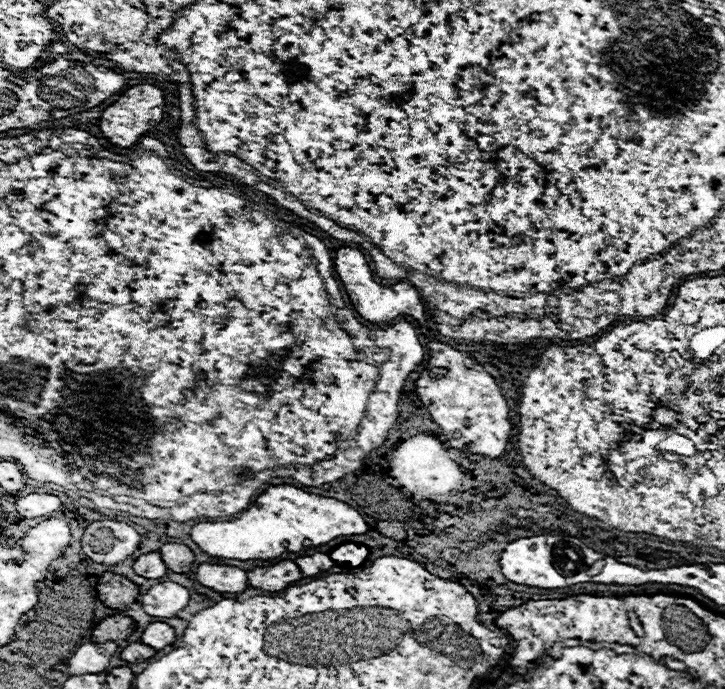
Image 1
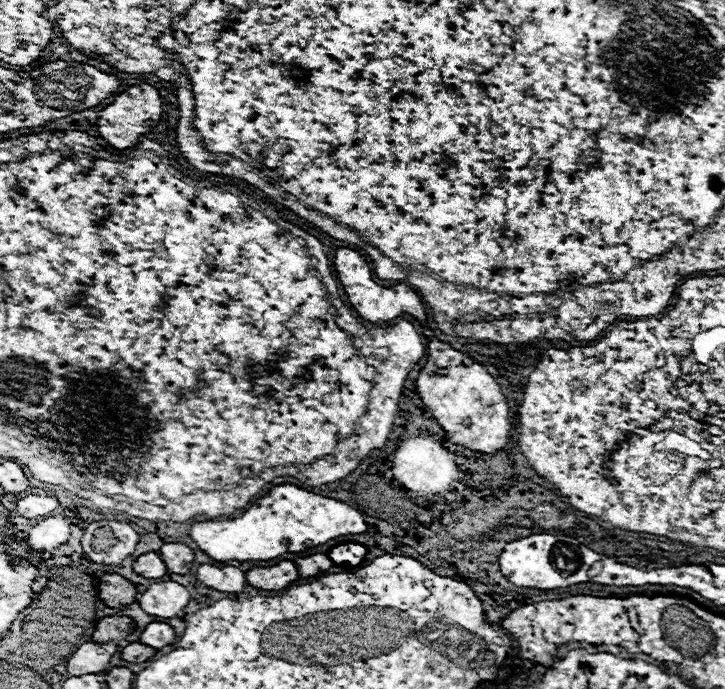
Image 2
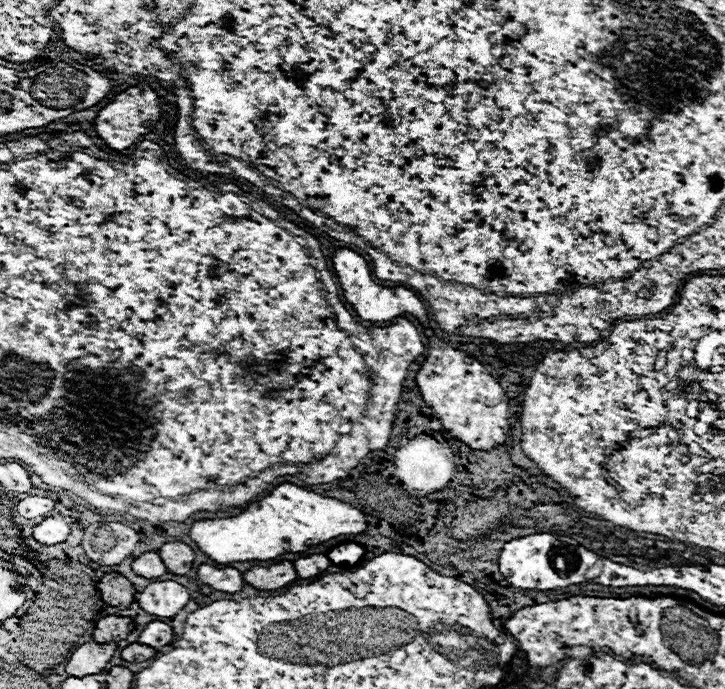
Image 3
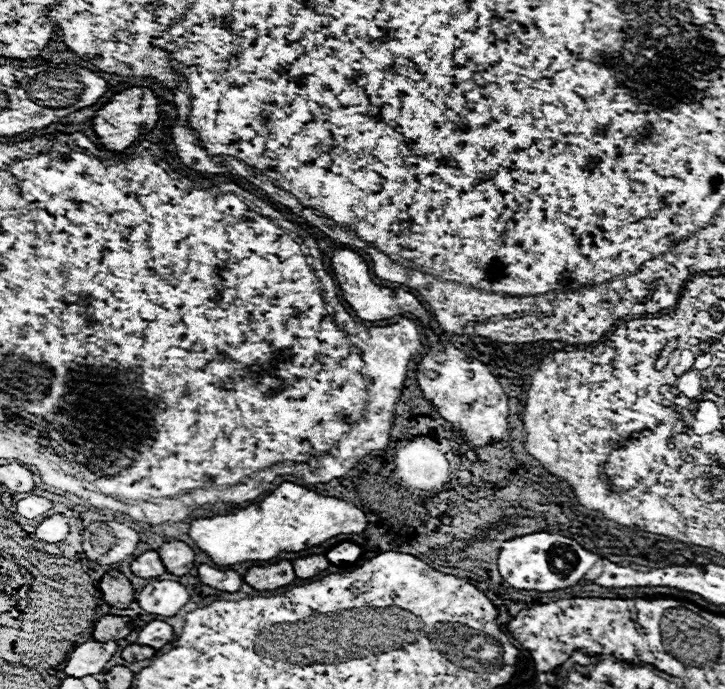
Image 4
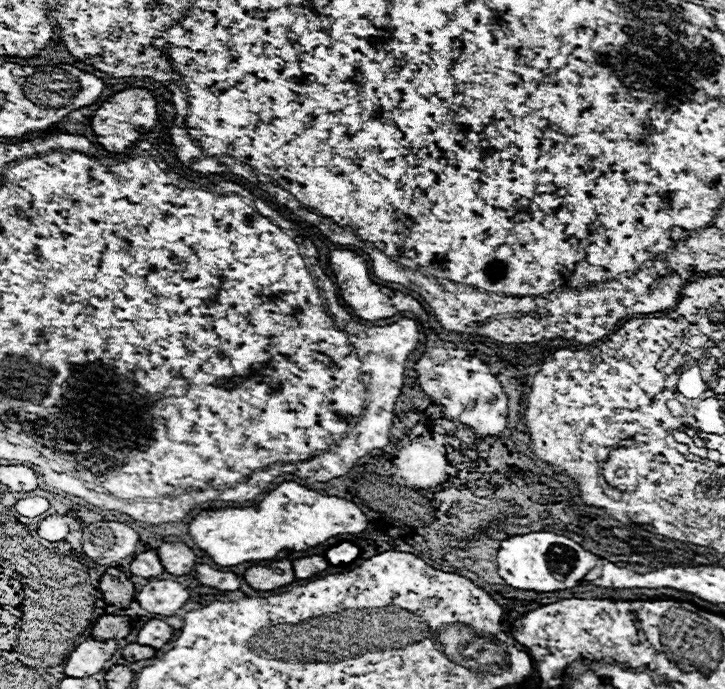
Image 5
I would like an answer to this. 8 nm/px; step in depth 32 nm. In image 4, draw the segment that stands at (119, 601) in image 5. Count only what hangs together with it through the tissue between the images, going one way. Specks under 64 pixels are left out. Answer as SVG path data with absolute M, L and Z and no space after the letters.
M118 570L106 572L98 582L98 588L102 592L102 600L110 606L128 608L128 604L134 602L134 588L130 580Z

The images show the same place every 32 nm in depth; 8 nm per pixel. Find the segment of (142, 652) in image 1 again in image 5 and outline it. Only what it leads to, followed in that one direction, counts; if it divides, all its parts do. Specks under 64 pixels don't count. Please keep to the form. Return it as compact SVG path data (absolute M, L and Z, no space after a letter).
M128 644L122 648L122 658L128 662L136 662L136 660L146 660L152 658L156 654L154 648L150 646L140 646L140 644Z

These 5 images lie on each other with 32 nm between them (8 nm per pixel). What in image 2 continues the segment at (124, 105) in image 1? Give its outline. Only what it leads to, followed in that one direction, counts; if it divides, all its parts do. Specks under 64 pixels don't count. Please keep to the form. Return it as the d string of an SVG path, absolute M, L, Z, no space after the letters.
M140 84L140 86L132 86L126 92L118 94L110 106L100 110L98 132L112 148L124 150L124 148L134 146L142 134L150 132L160 122L160 118L162 118L162 96L160 96L160 92L150 84Z

